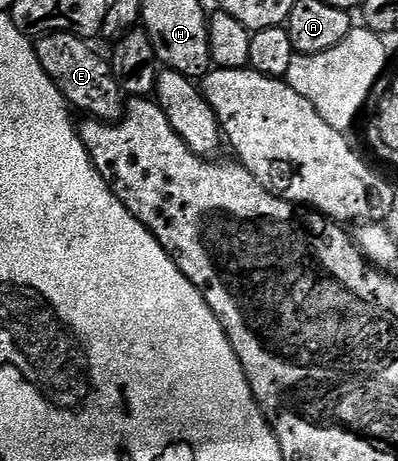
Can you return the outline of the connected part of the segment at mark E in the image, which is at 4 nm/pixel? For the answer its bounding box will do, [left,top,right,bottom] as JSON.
[36,34,127,122]

